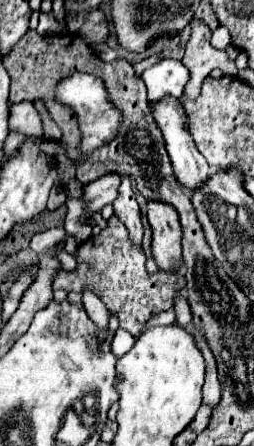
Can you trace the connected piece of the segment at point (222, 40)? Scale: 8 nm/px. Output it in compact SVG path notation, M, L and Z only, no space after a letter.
M219 25L219 27L213 31L210 42L213 47L225 50L227 45L231 44L231 37L227 28Z

